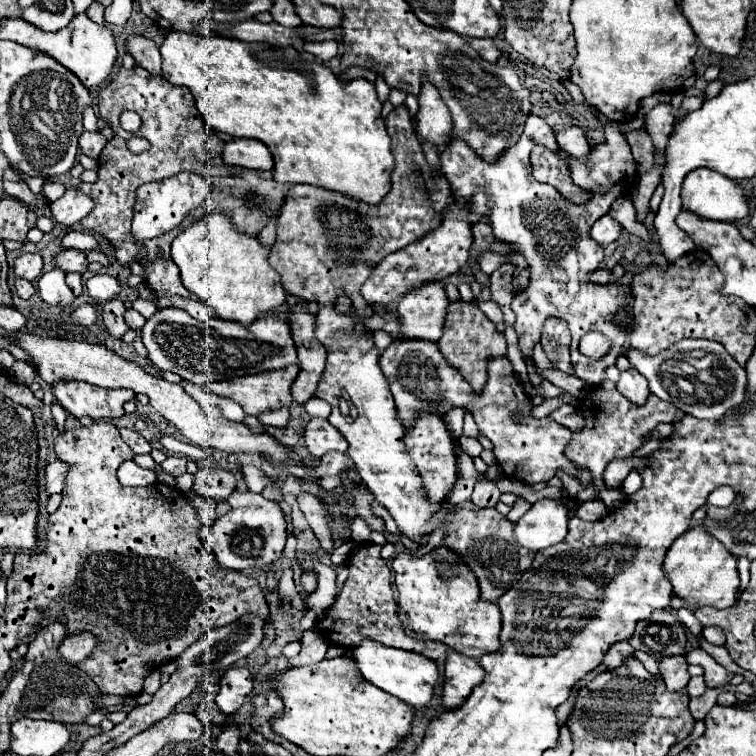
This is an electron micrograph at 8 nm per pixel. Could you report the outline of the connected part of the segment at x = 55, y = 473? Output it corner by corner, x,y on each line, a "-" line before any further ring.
55,459
55,461
51,461
51,463
47,465
45,485
47,485
47,491
49,491
51,495
63,491
67,473
69,473
69,463
65,463
65,461
61,461
61,459

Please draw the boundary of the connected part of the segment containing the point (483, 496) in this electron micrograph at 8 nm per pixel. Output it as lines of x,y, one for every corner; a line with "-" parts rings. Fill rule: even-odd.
479,481
473,489
473,495
471,495
471,501
477,505
477,507
495,507
497,501
501,497
501,491
497,489
495,481

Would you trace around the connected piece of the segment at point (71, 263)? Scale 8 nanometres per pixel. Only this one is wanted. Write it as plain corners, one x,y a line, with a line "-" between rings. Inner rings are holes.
63,249
63,251
59,251
55,257
53,257
53,265
55,267
59,267
61,271
65,271
65,273
71,273
71,271
75,271
75,273
85,273
87,271
87,257
85,257
85,253
83,251
77,251
77,249

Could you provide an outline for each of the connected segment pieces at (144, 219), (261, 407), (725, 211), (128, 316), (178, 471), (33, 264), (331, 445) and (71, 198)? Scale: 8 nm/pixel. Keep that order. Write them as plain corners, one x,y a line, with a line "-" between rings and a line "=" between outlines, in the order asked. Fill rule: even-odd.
177,173
173,177
167,177
163,181
147,183
137,189
137,203
135,203
135,217
133,217
133,235
137,241
159,237
183,223
185,217
191,215
197,207
201,207
211,193
209,183
205,177
195,173
=
289,365
277,371
263,371
257,375
217,381
207,389
215,395
233,399
243,407
247,415
259,415
261,411
275,411
287,407
293,401
291,385
297,373
299,365
=
701,167
701,169
693,169
681,187
681,197
683,197
683,207
705,217
705,219
713,219
713,221
737,221
743,219
749,211
747,207
747,199
743,189
729,177
725,175
717,175
717,171
=
127,309
127,311
125,311
125,321
127,321
127,325
129,325
131,329
141,329
141,327
145,325
145,317
139,315
135,309
=
171,455
171,457
167,457
167,459
161,463
163,471
169,473
169,475
173,475
173,477
183,475
183,473
185,473
185,465
187,465
187,457
179,457
179,455
=
23,253
15,259
13,269
15,269
17,277
23,277
27,281
35,281
41,275
43,259
41,259
39,253
=
311,419
305,427
305,445
311,455
321,457
327,451
347,451
345,437
327,421
327,419
=
67,189
63,197
49,203
49,209
57,223
63,223
69,227
81,221
83,217
87,217
95,209
95,201
77,189

